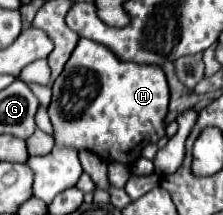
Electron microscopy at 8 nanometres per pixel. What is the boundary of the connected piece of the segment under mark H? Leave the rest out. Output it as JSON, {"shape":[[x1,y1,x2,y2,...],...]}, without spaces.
{"shape":[[81,39,63,73,53,83,49,117,55,127,55,143,87,149,105,161,131,165,151,141,165,137,169,87,159,65,121,61,105,45]]}

